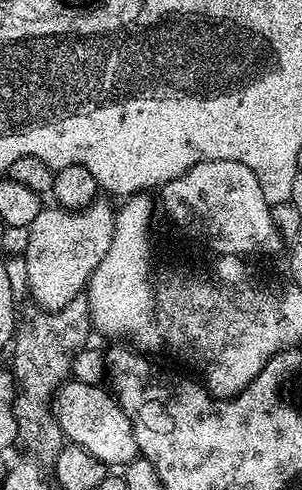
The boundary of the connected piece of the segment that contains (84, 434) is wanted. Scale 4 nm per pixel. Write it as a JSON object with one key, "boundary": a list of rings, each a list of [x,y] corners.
{"boundary":[[[68,380],[55,395],[53,409],[59,427],[63,429],[64,439],[85,448],[85,452],[97,456],[97,460],[101,460],[109,468],[122,468],[139,454],[129,416],[125,416],[121,404],[110,389],[102,385],[90,386]]]}

